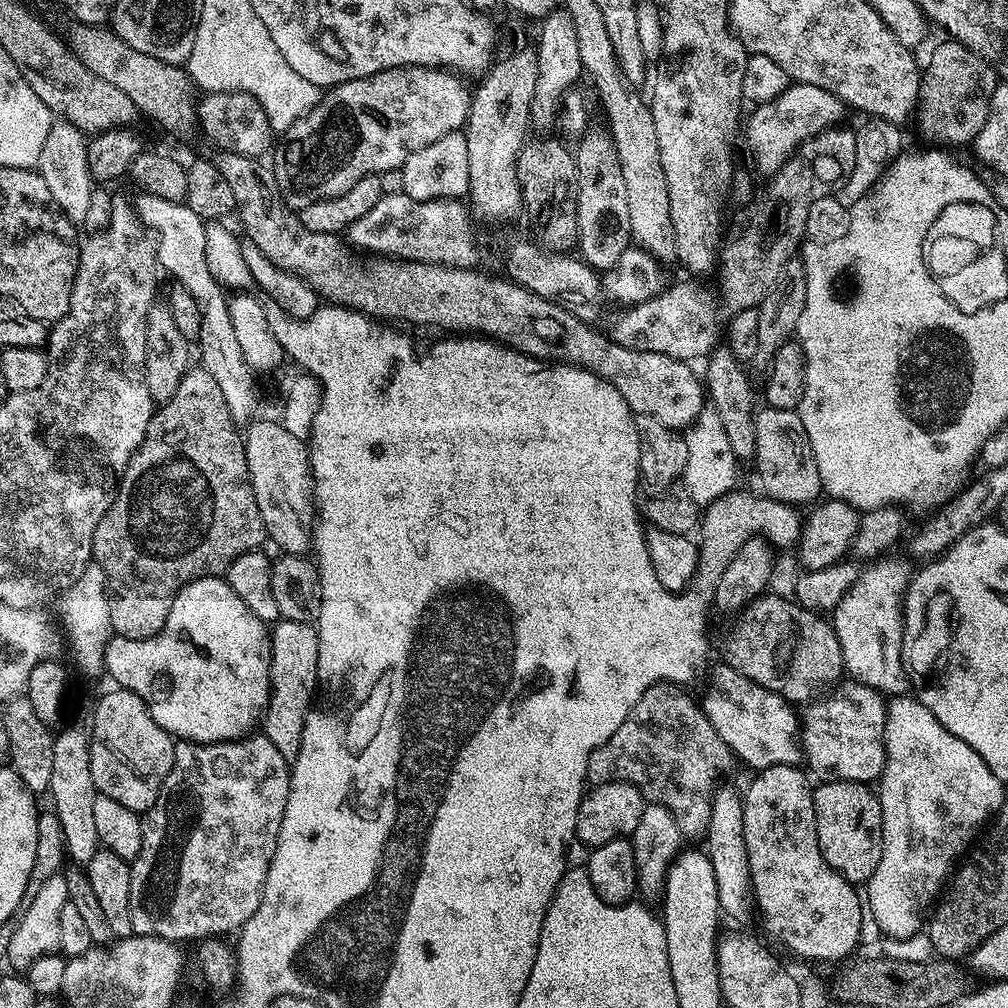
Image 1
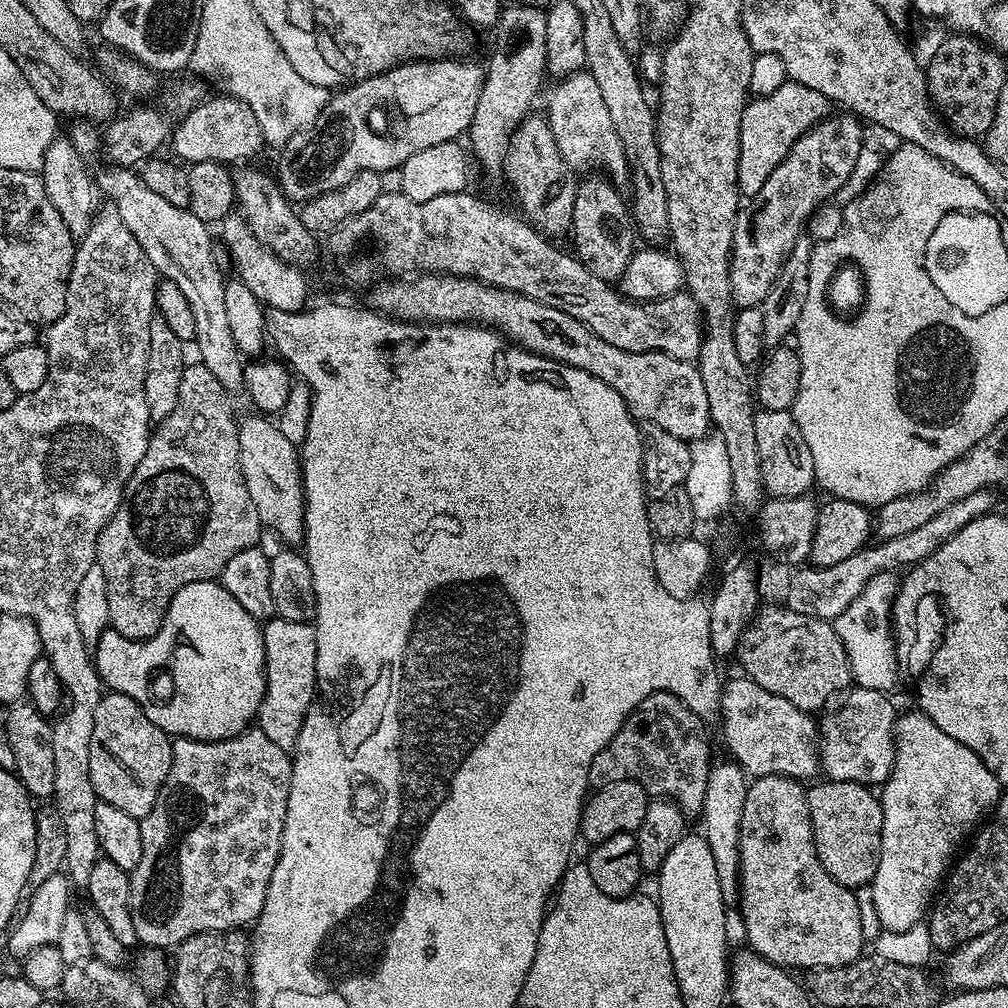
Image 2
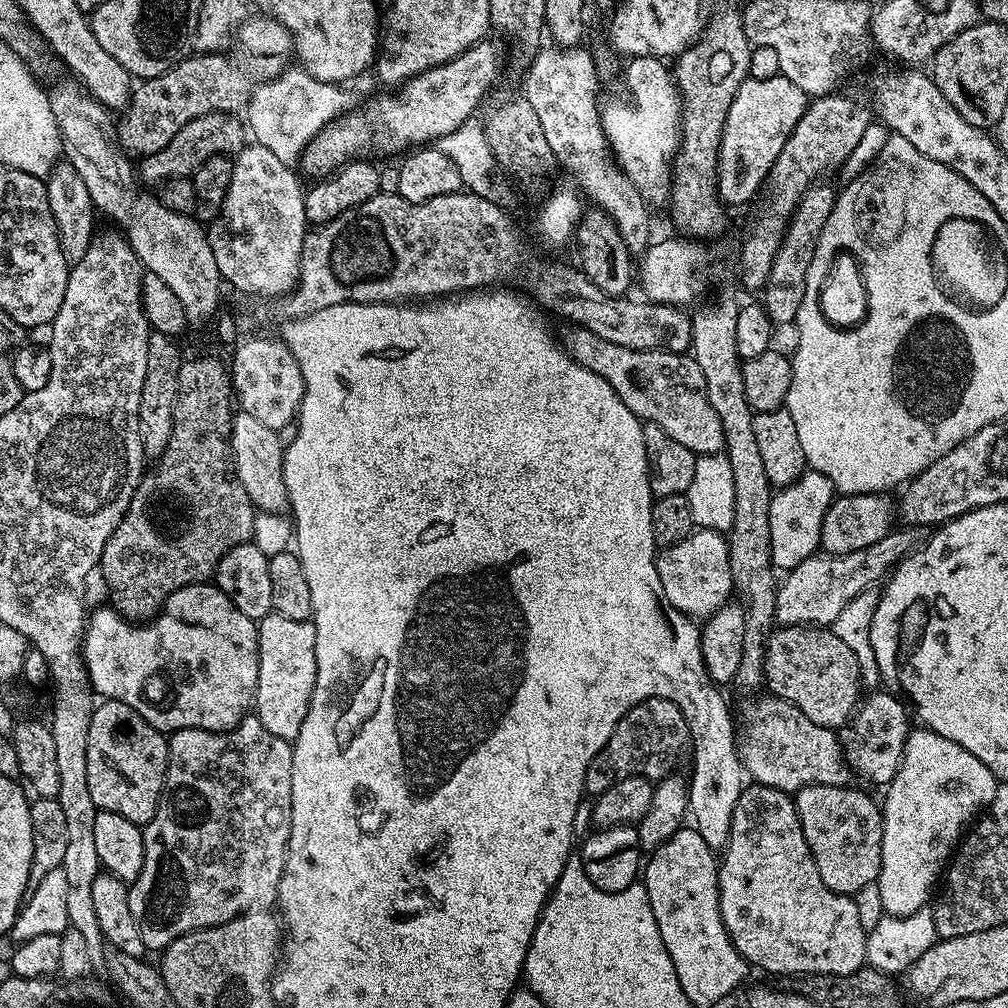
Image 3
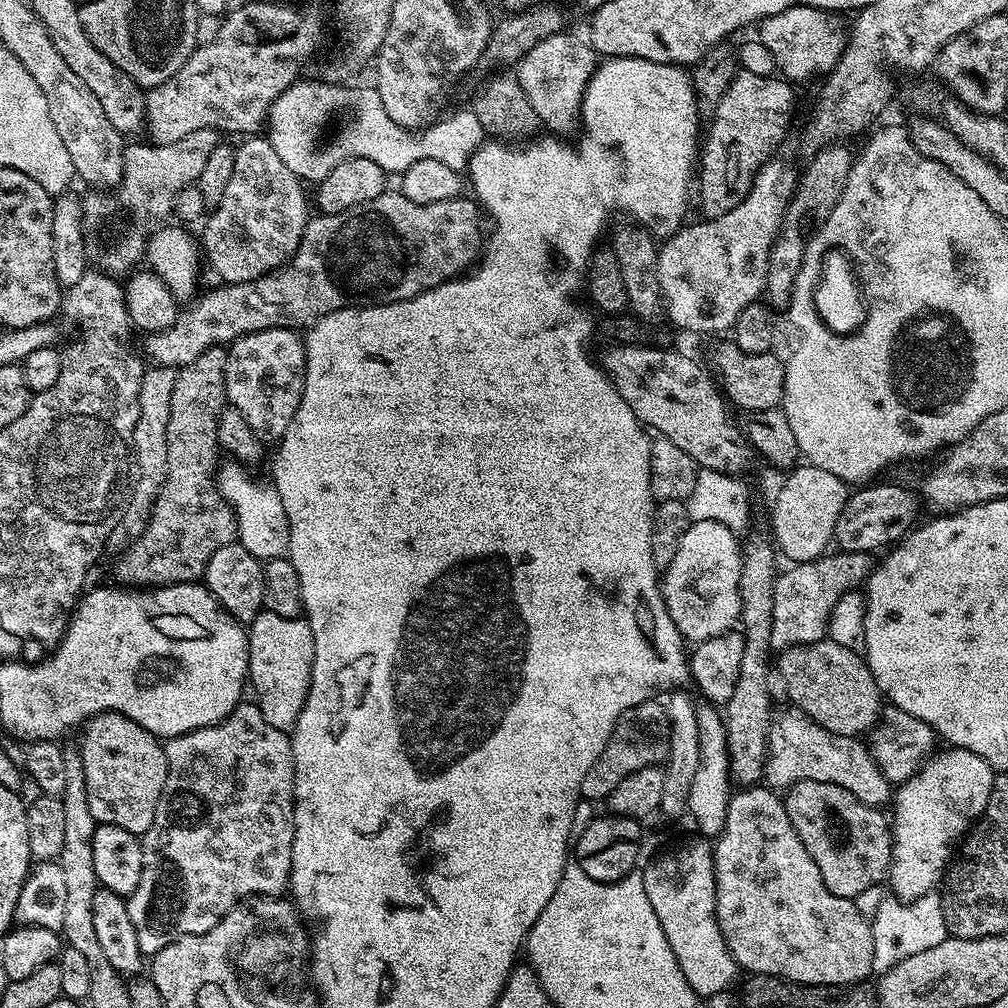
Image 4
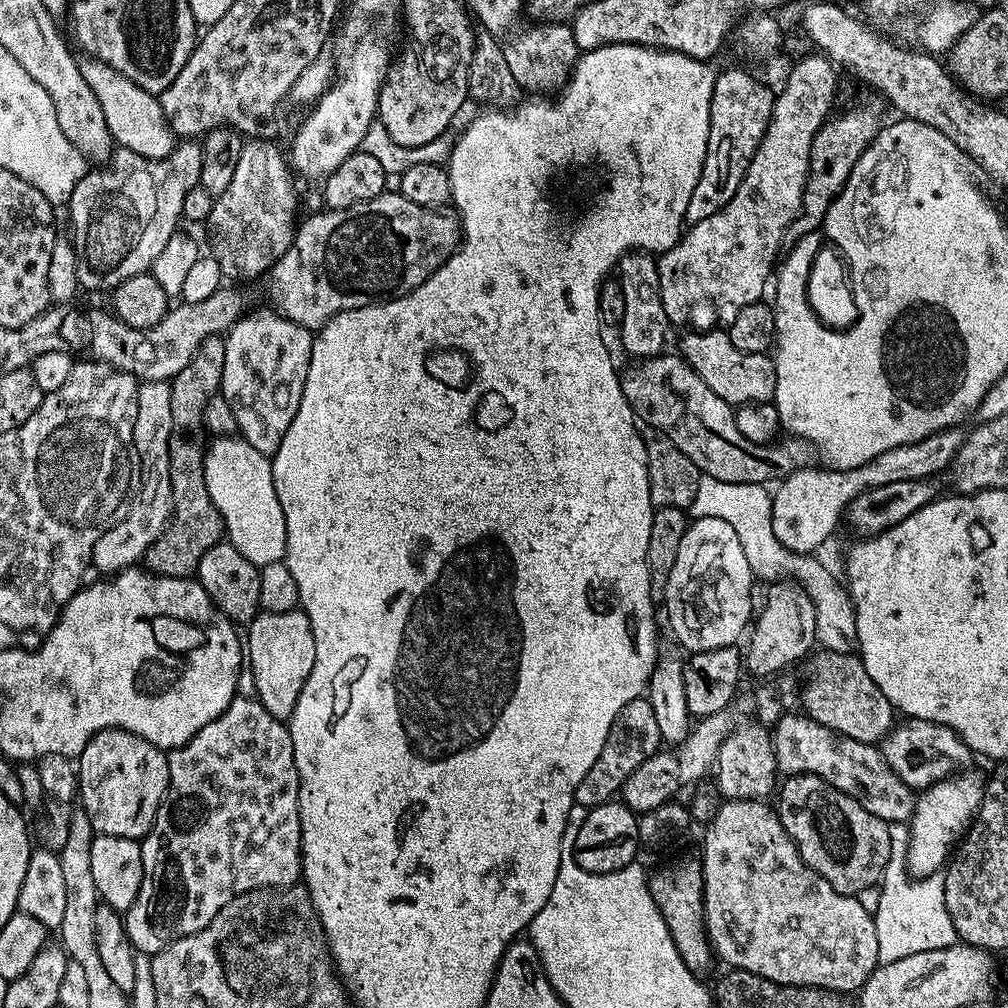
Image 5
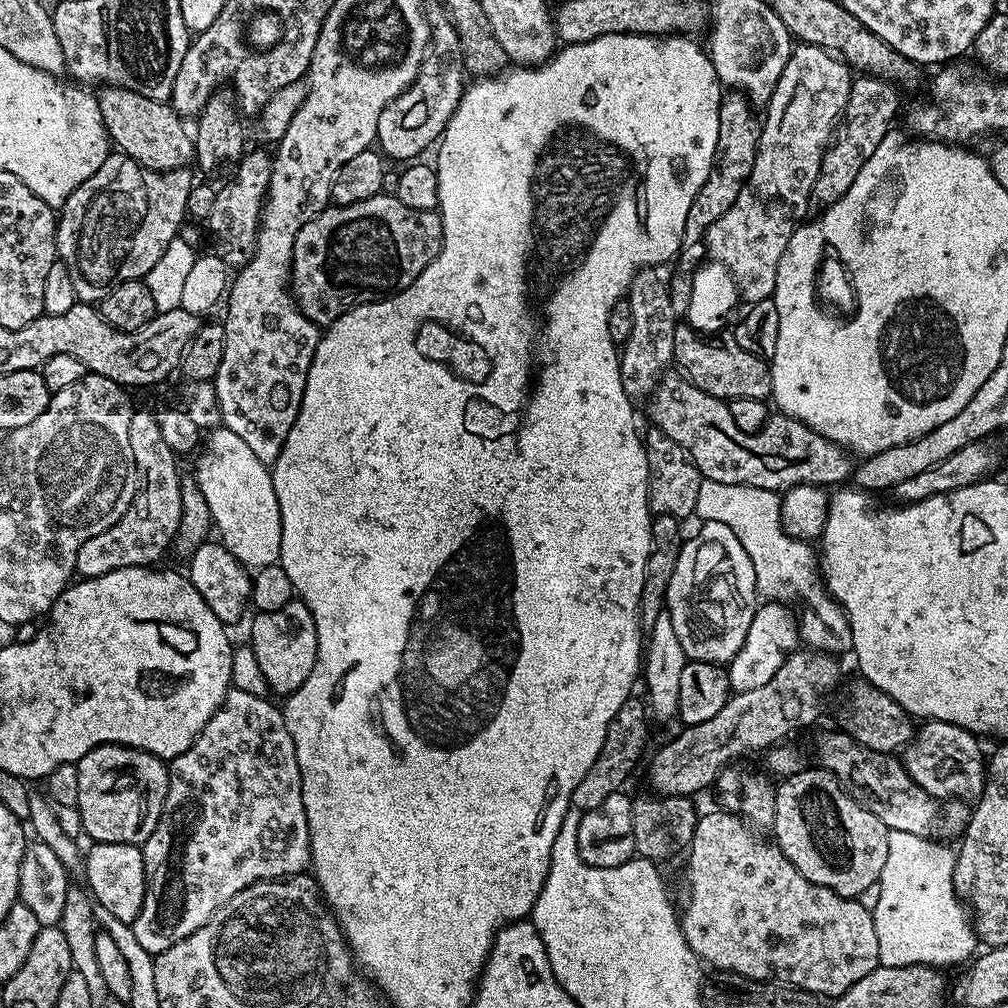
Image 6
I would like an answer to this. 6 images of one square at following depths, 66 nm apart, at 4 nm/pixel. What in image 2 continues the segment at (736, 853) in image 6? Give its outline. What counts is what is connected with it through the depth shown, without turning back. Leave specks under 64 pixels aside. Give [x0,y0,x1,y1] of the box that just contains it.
[738,776,866,970]

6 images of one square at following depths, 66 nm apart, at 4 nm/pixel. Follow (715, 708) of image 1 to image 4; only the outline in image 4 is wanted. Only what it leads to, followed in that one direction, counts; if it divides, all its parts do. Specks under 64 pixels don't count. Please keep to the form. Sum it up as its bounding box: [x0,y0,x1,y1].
[764,710,894,808]

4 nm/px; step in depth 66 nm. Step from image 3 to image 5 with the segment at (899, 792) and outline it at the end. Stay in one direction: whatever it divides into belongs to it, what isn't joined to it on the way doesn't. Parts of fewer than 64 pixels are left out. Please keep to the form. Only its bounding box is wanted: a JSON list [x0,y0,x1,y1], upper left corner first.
[907,770,985,877]

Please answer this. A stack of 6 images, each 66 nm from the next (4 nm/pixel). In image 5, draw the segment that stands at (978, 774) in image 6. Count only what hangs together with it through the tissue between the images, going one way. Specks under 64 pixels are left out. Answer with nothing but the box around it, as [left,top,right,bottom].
[879,718,974,789]

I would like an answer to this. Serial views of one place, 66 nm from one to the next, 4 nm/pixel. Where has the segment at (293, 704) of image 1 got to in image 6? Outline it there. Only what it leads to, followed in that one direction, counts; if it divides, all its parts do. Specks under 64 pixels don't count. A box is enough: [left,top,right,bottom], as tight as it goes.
[250,598,318,698]

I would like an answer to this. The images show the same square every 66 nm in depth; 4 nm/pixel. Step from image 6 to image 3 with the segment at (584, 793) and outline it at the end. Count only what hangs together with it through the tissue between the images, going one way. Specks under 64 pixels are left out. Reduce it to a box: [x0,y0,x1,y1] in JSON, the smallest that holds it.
[585,696,690,798]

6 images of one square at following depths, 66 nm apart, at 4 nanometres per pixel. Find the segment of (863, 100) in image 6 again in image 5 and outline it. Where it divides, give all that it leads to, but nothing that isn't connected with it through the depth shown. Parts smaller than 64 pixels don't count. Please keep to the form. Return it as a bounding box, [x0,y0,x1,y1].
[788,99,885,241]

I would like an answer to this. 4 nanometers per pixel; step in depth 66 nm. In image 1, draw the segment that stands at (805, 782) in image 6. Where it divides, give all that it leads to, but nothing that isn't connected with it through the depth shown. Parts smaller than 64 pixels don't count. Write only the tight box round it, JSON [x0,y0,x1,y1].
[812,780,882,885]

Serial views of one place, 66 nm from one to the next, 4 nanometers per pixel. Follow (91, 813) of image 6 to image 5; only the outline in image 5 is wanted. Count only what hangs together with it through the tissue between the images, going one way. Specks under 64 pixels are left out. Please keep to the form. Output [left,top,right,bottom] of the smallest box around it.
[78,728,169,841]

